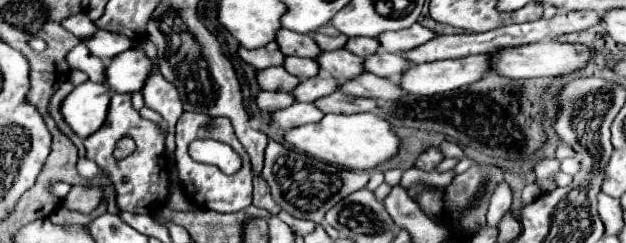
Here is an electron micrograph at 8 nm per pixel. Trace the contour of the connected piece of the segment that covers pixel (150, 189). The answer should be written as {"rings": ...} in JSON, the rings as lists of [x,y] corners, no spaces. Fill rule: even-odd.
{"rings":[[[131,94],[111,96],[105,124],[97,132],[87,136],[83,144],[87,150],[85,156],[93,160],[109,176],[111,184],[115,186],[115,198],[117,198],[119,210],[135,212],[135,214],[155,214],[159,206],[163,208],[167,204],[167,196],[169,196],[167,176],[161,174],[163,170],[159,166],[159,156],[163,156],[165,152],[165,134],[153,122],[143,120],[139,116],[139,112],[131,106]],[[123,136],[133,138],[137,148],[125,160],[115,160],[113,148],[115,148],[115,142]],[[123,178],[127,178],[127,182],[123,182]]]}

